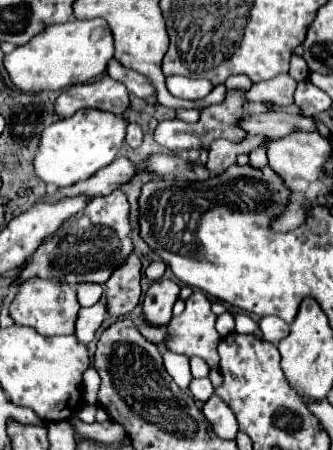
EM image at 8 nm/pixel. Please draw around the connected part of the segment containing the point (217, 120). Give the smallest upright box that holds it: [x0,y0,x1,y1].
[154,90,248,152]

